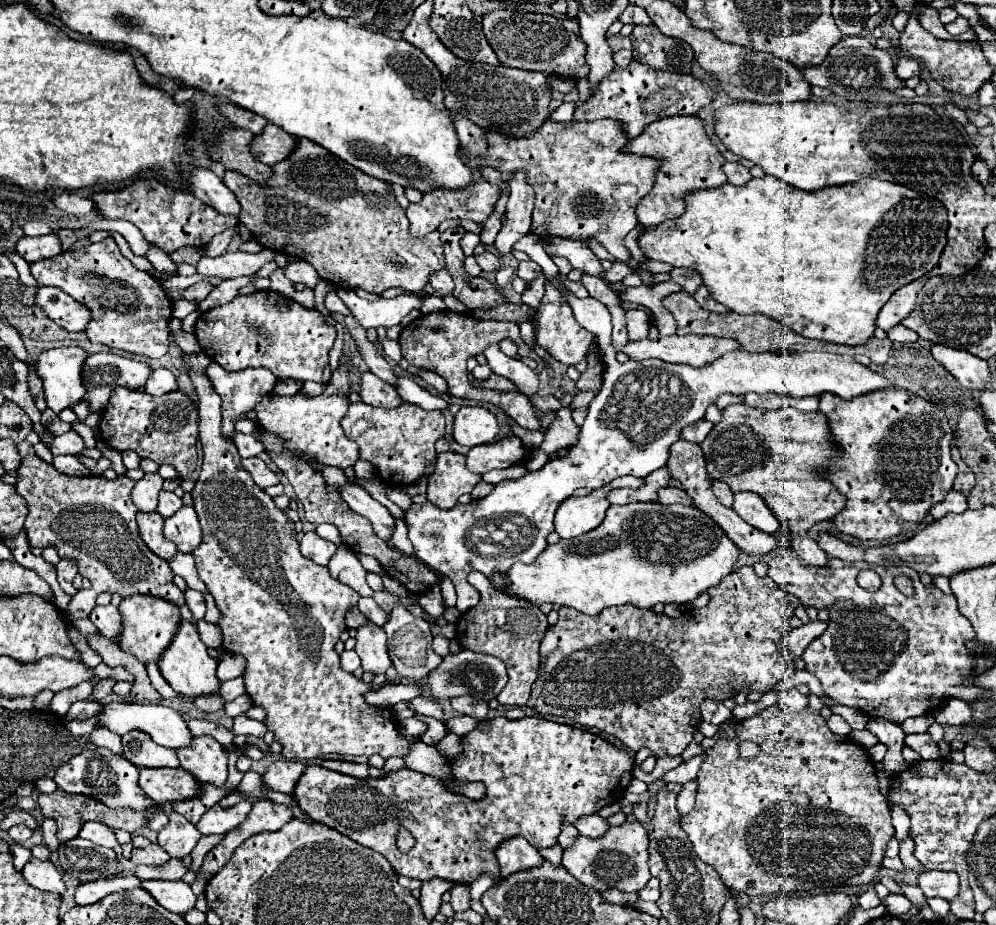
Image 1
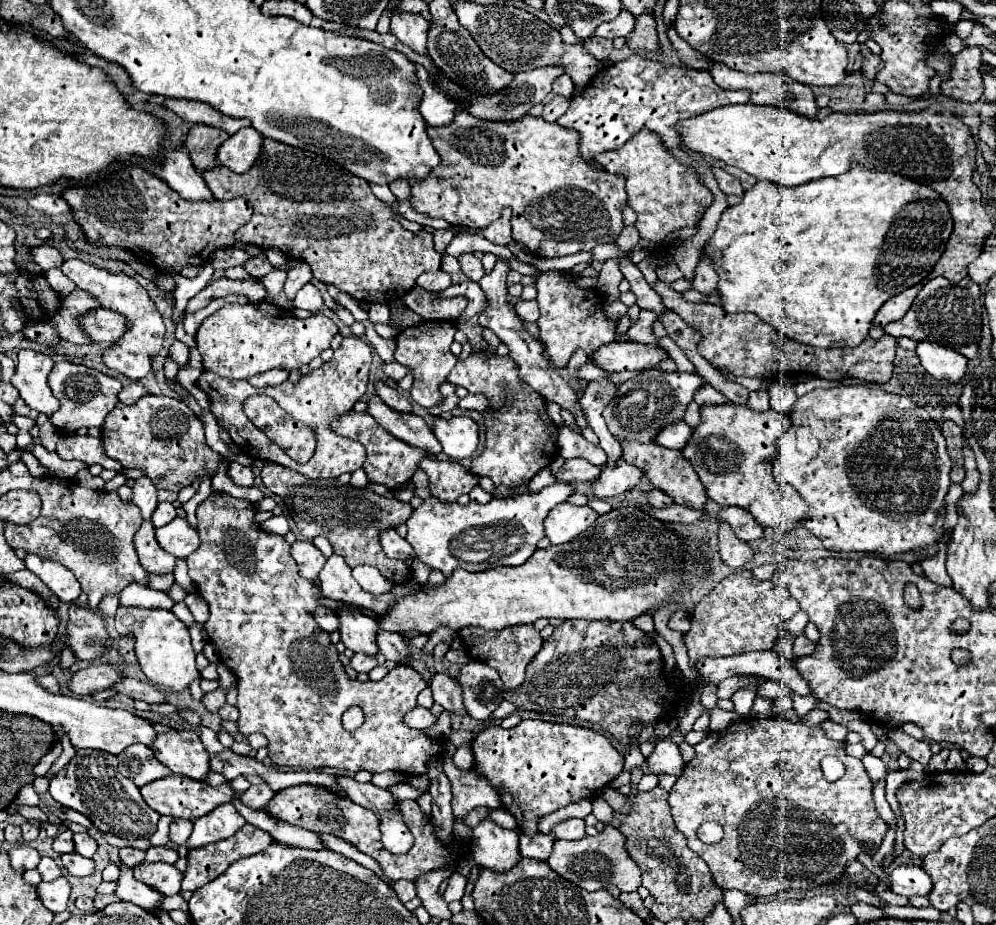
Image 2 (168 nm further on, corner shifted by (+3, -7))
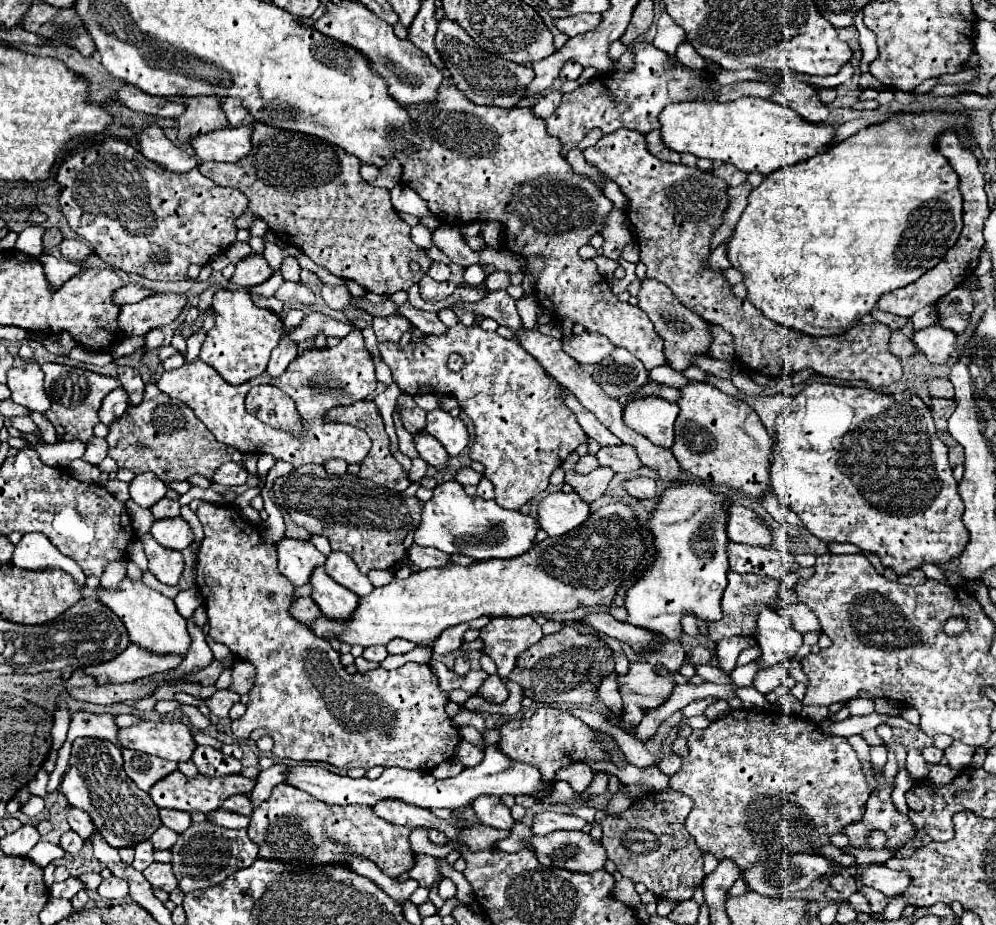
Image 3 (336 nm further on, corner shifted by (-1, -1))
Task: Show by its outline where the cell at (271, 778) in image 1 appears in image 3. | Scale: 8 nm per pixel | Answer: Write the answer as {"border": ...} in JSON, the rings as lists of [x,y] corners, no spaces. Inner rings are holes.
{"border":[[[242,793],[242,795],[234,795],[230,799],[226,799],[226,803],[222,803],[220,809],[228,809],[228,811],[238,811],[240,815],[252,815],[254,805],[250,801],[250,793]]]}

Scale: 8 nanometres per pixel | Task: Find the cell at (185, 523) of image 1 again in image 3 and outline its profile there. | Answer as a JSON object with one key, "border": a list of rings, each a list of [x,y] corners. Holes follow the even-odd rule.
{"border":[[[172,517],[172,519],[160,519],[152,525],[150,533],[154,539],[168,549],[182,551],[194,541],[194,531],[182,517]]]}

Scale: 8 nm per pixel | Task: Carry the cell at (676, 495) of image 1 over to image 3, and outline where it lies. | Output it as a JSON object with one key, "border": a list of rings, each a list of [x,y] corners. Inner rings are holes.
{"border":[[[648,477],[628,479],[624,483],[624,487],[636,499],[648,499],[648,501],[654,501],[656,499],[656,481],[654,479],[648,479]]]}

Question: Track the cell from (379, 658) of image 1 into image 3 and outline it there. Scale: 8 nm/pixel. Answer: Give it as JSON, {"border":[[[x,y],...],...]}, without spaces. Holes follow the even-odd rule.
{"border":[[[324,567],[316,569],[314,575],[310,577],[312,583],[312,597],[318,603],[318,607],[322,607],[322,613],[326,619],[332,621],[346,621],[354,615],[354,611],[358,609],[358,595],[354,595],[352,591],[346,591],[346,587],[334,583]]]}

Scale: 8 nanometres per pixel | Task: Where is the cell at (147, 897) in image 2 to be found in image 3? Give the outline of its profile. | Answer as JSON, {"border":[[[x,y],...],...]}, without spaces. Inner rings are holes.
{"border":[[[118,877],[104,879],[102,885],[98,887],[98,893],[106,899],[124,899],[128,895],[128,883]]]}

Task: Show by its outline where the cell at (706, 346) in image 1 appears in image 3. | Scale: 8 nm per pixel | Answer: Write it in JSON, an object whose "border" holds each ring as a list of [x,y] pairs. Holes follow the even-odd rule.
{"border":[[[582,333],[582,335],[574,335],[570,343],[562,345],[562,349],[582,365],[596,365],[602,359],[610,357],[616,347],[602,335]]]}

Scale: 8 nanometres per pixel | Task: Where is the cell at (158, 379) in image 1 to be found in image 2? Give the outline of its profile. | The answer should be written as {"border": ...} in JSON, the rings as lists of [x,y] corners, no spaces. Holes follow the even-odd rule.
{"border":[[[130,383],[130,385],[126,385],[120,393],[118,393],[118,401],[120,403],[126,403],[126,405],[132,405],[132,403],[136,403],[142,395],[146,393],[146,389],[140,385],[140,383]]]}

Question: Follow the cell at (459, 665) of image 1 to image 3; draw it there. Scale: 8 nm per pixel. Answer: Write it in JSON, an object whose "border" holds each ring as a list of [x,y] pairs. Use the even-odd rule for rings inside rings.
{"border":[[[488,675],[488,679],[478,689],[478,695],[484,697],[488,703],[504,703],[508,697],[508,689],[498,675]]]}

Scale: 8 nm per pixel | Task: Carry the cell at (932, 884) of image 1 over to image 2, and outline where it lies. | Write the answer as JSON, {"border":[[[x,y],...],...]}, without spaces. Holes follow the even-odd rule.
{"border":[[[900,865],[890,873],[888,889],[896,895],[928,895],[932,889],[932,881],[918,865]]]}

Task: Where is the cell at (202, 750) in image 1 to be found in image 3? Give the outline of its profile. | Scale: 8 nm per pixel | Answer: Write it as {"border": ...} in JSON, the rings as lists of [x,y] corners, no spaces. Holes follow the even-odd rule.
{"border":[[[144,721],[126,729],[120,729],[122,747],[138,749],[168,761],[190,761],[196,749],[192,731],[180,723],[152,723]]]}

